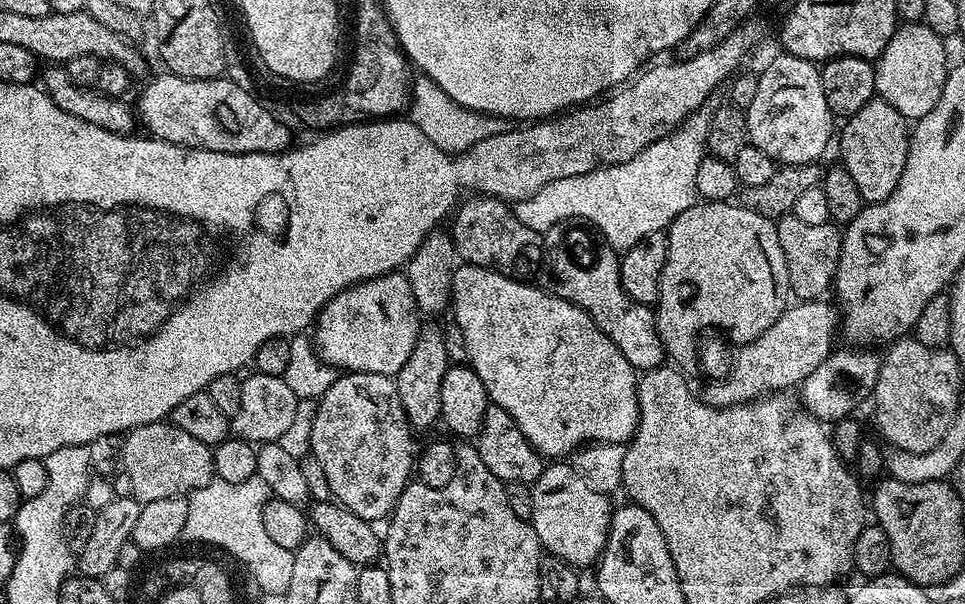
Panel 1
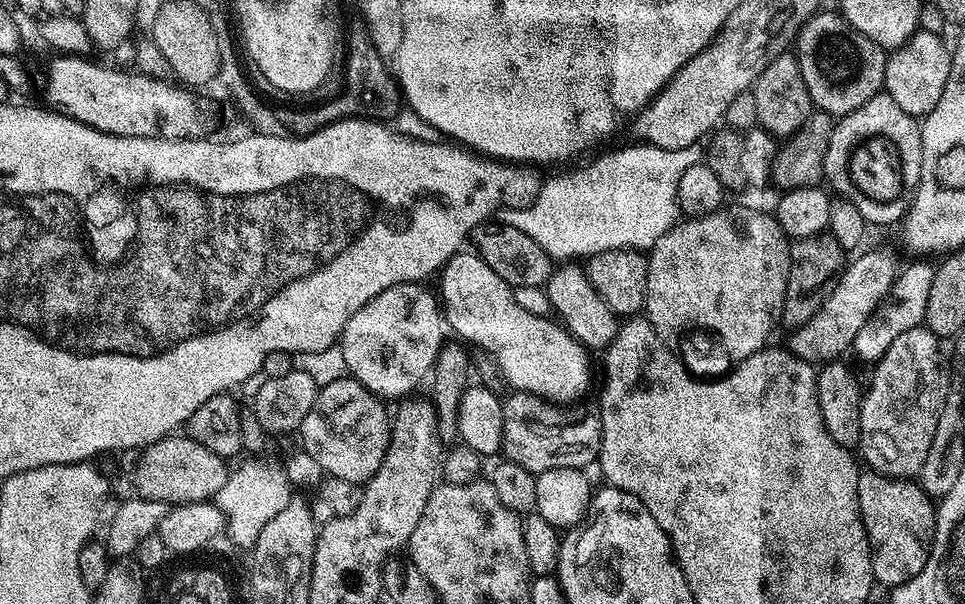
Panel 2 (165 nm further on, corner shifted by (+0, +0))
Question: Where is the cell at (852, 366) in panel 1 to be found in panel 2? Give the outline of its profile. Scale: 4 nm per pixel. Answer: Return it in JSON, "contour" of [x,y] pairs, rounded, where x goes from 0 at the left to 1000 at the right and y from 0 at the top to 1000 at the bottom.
{"contour":[[[945,434],[942,444],[932,445],[928,465],[922,474],[920,488],[908,508],[906,520],[897,526],[897,540],[889,546],[889,560],[885,560],[882,581],[887,583],[889,594],[896,604],[907,604],[908,598],[915,593],[918,579],[926,568],[931,553],[939,553],[939,546],[947,546],[958,536],[960,520],[960,498],[964,495],[964,467],[968,467],[969,442],[962,434]]]}

